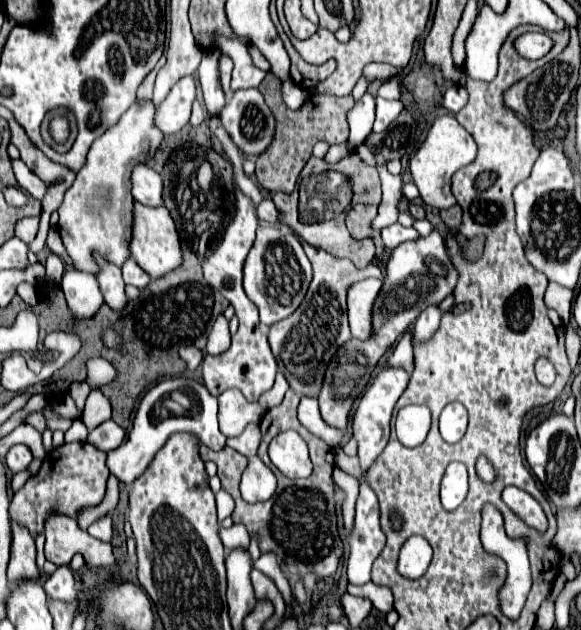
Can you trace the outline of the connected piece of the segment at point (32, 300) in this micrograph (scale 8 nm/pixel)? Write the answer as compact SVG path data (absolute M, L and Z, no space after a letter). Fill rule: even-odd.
M27 282L21 283L17 287L17 294L29 306L33 307L39 302L38 290L34 285Z

